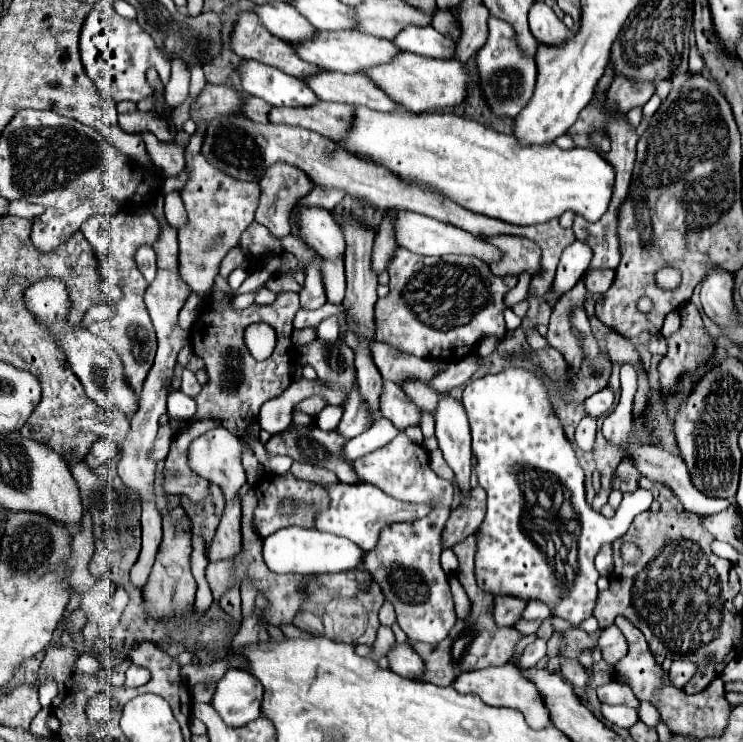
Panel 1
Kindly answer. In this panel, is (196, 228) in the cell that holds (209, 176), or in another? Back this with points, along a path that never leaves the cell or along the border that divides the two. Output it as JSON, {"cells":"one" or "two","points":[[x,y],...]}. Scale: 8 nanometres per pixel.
{"cells":"one","points":[[201,207]]}

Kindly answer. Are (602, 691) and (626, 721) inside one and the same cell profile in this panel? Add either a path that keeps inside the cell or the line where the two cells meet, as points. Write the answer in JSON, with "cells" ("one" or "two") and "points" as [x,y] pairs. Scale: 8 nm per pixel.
{"cells":"two","points":[[602,704],[612,706],[625,704],[627,707],[632,707],[638,712]]}

